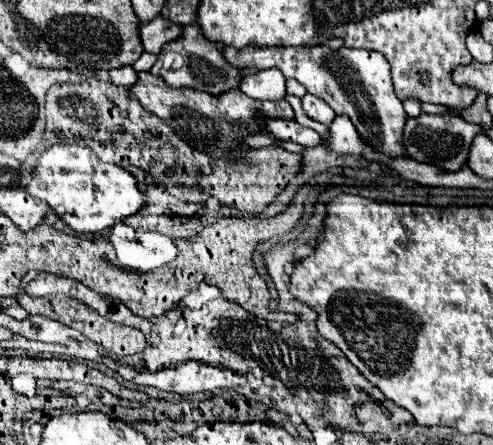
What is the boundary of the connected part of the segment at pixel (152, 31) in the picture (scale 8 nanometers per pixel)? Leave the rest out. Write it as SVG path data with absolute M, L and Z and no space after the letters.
M157 16L155 20L151 20L151 24L141 24L139 32L141 32L145 52L159 54L167 42L177 40L183 34L183 28L171 24L171 20L167 20L165 16Z

